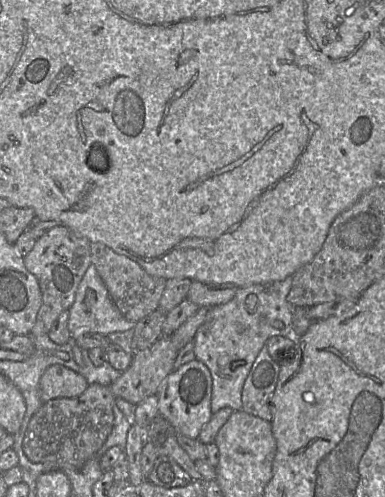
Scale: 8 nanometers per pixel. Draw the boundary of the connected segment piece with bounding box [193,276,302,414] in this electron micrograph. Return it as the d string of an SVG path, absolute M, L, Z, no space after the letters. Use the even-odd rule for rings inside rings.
M292 276L281 281L241 287L229 302L209 308L205 321L193 341L196 359L203 362L211 373L213 414L225 407L234 411L242 410L242 389L262 347L273 336L293 337L294 312L296 308L302 307L293 306L288 302L287 296L291 286ZM249 295L258 297L258 306L254 312L246 309L246 299Z

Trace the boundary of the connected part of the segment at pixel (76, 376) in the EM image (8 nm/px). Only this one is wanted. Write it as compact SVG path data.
M60 364L49 366L39 382L42 403L56 398L80 396L89 386L79 373Z

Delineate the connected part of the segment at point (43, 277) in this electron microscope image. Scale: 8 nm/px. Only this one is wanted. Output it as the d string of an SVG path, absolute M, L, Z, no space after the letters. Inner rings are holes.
M57 225L39 237L32 250L24 256L24 264L37 278L42 293L42 304L30 337L48 335L59 315L72 306L79 283L92 264L90 243L69 228Z

